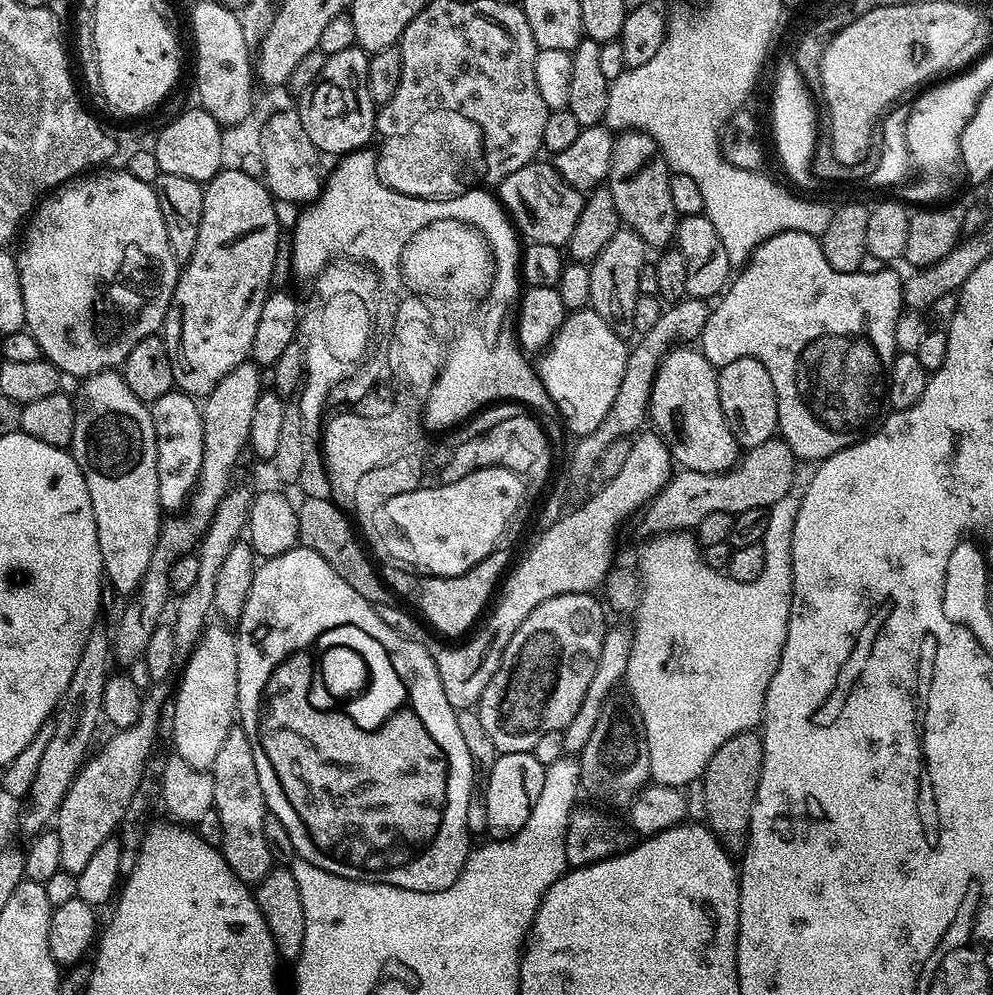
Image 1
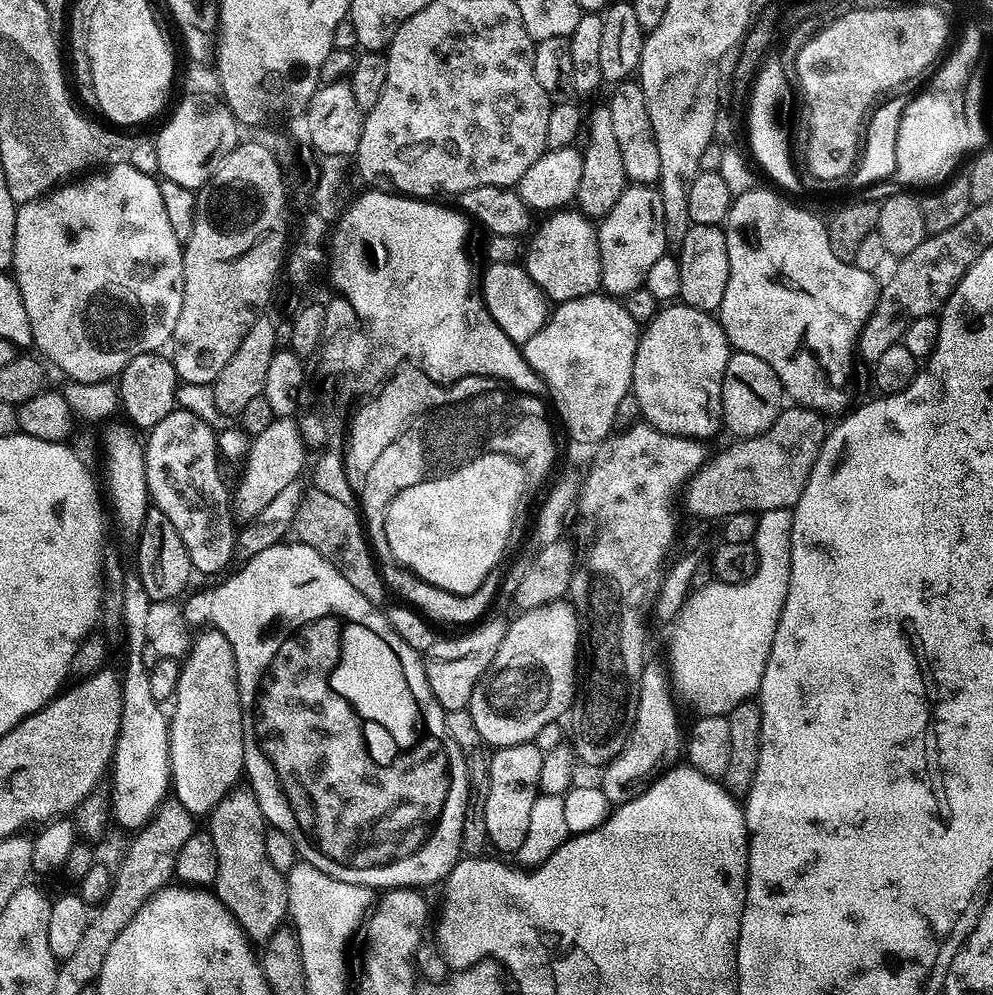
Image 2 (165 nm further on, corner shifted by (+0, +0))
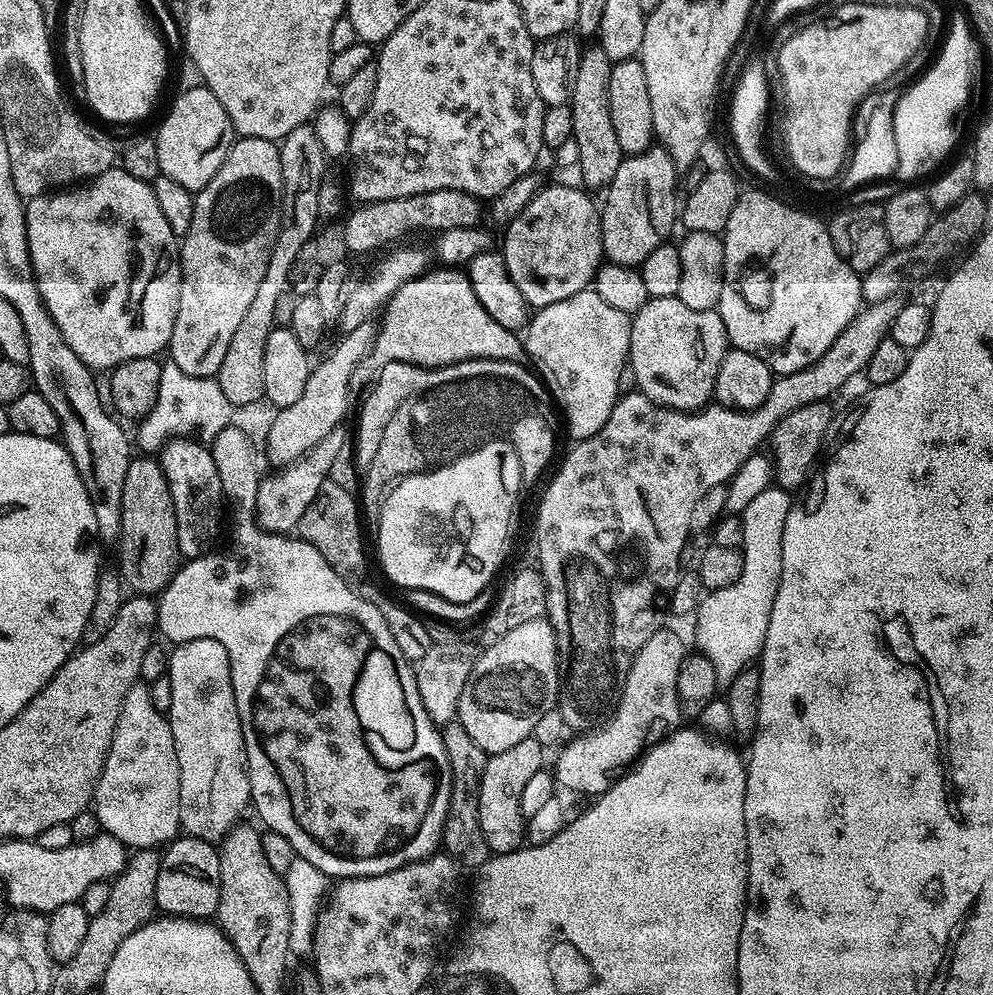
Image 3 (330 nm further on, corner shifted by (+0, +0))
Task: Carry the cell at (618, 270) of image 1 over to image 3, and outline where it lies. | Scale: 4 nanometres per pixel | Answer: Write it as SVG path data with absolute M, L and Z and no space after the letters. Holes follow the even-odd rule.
M651 146L633 156L625 155L618 166L618 174L614 174L606 186L604 204L602 200L600 208L604 255L611 263L637 267L671 237L668 235L672 227L678 224L676 184L678 188L678 169L667 148Z

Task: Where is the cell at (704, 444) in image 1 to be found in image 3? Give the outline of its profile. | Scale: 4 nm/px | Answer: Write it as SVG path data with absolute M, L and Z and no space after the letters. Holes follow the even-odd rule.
M653 296L644 303L632 317L630 330L630 346L628 358L636 375L635 387L645 392L656 404L677 408L680 412L699 410L713 399L718 378L718 366L722 366L722 358L729 350L726 326L722 322L719 311L690 310L686 302L678 297L658 298Z

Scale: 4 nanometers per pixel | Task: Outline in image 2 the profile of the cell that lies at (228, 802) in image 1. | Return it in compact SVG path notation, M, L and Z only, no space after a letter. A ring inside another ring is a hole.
M236 786L212 809L206 823L206 830L214 838L214 850L218 850L218 874L214 885L217 898L232 911L232 917L243 926L249 940L268 941L288 916L288 882L285 873L274 870L266 854L266 821L258 806L258 798L247 787Z

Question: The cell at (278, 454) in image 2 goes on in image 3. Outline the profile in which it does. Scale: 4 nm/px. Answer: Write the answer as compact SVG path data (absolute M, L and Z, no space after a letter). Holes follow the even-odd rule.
M375 319L362 322L355 330L343 333L340 341L332 348L332 353L321 364L317 363L312 372L306 378L306 390L302 390L302 398L294 402L294 406L286 406L279 409L268 428L268 441L262 444L269 465L283 466L294 462L310 446L318 446L330 430L341 425L344 415L350 409L348 391L350 390L350 378L354 370L359 368L365 360L369 359L372 347L376 341L378 324Z

